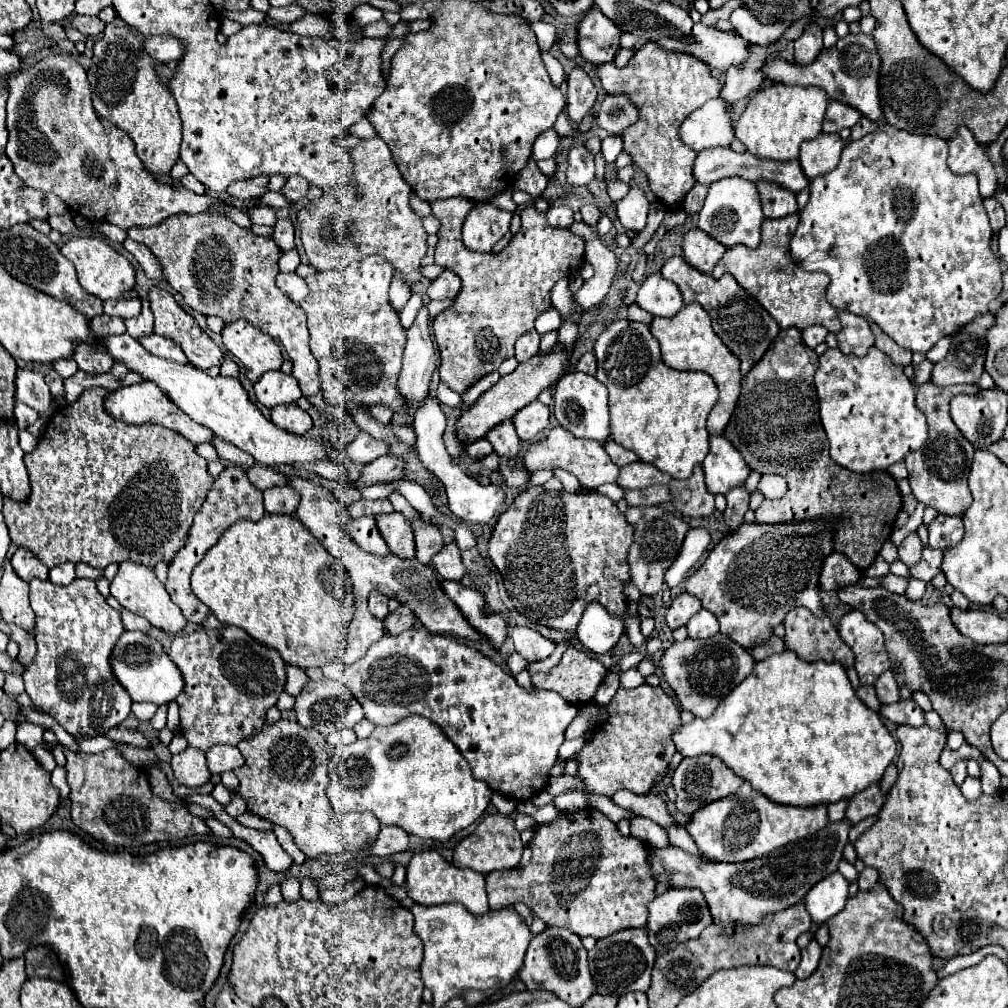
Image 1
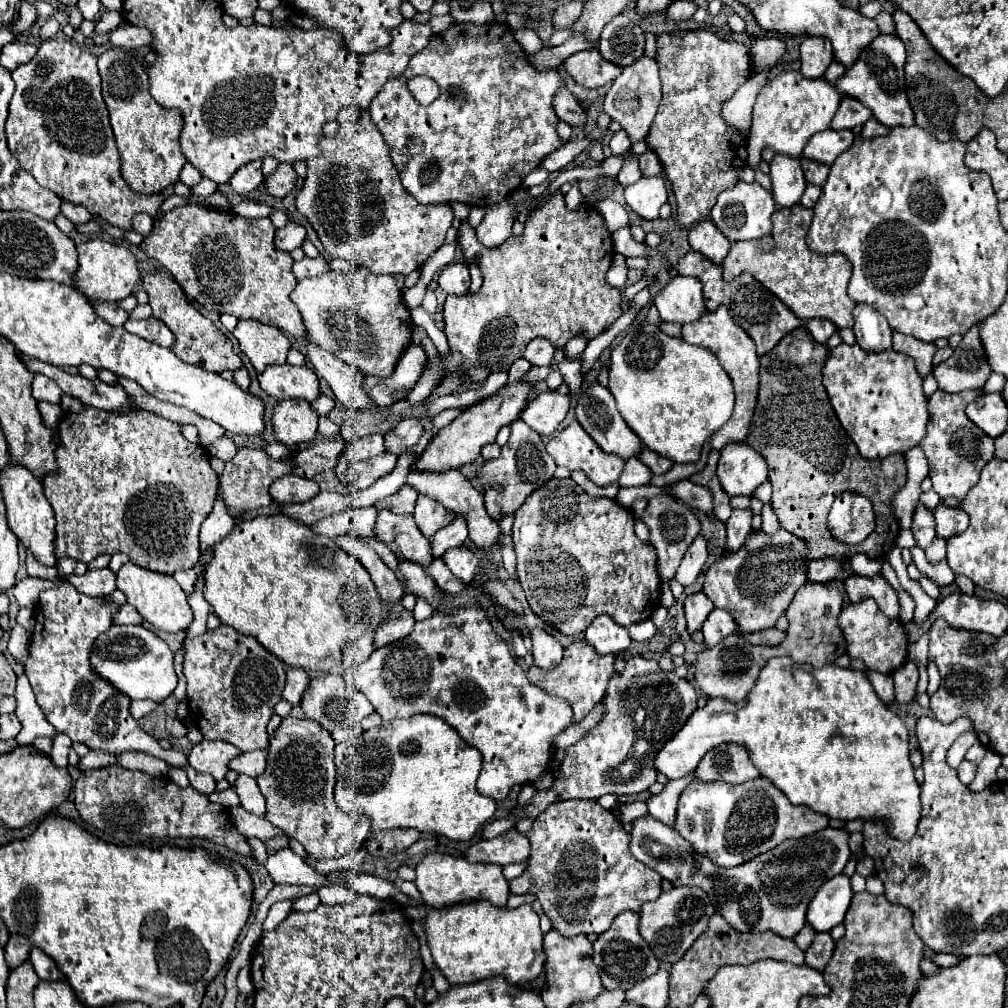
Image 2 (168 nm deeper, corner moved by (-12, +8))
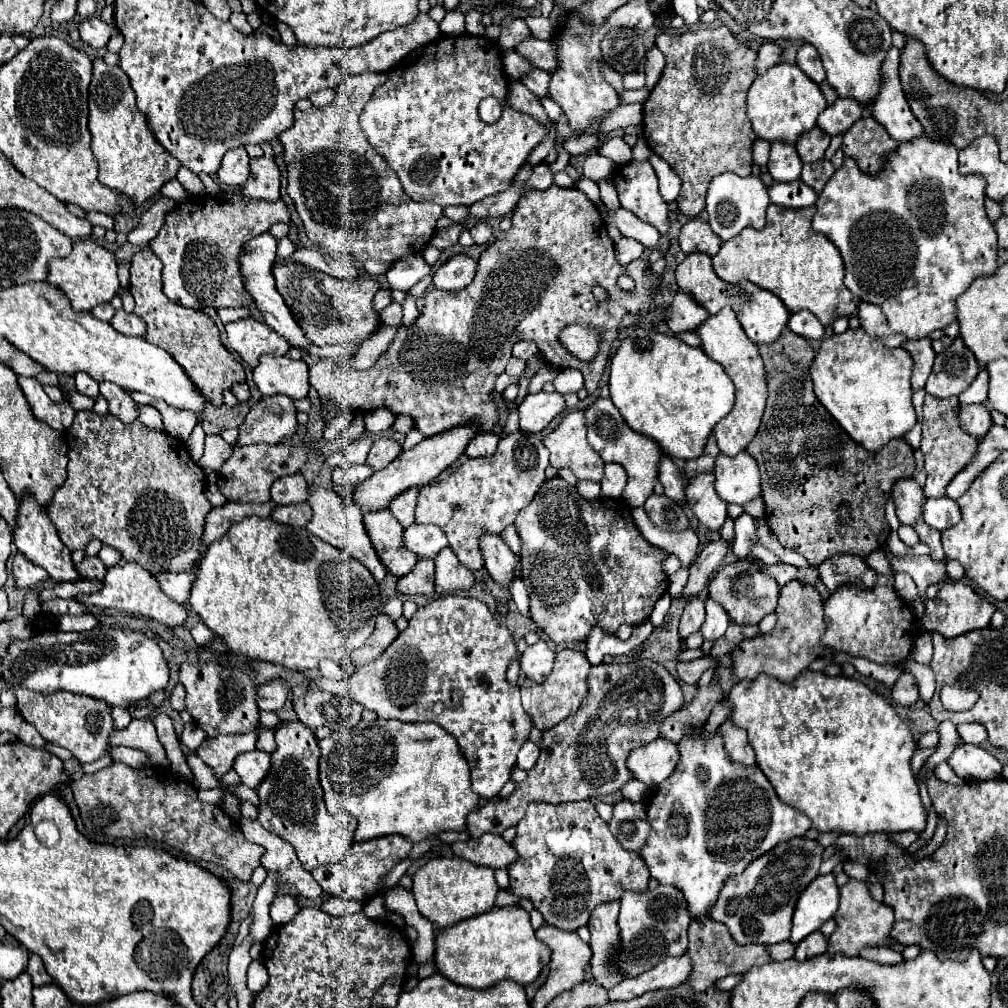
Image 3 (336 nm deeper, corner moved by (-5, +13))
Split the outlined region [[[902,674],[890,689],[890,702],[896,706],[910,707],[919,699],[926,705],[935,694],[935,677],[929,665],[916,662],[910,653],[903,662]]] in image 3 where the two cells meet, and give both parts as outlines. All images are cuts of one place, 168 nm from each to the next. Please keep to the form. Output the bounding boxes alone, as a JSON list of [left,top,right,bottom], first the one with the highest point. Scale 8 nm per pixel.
[[902,653,935,705],[890,671,919,707]]

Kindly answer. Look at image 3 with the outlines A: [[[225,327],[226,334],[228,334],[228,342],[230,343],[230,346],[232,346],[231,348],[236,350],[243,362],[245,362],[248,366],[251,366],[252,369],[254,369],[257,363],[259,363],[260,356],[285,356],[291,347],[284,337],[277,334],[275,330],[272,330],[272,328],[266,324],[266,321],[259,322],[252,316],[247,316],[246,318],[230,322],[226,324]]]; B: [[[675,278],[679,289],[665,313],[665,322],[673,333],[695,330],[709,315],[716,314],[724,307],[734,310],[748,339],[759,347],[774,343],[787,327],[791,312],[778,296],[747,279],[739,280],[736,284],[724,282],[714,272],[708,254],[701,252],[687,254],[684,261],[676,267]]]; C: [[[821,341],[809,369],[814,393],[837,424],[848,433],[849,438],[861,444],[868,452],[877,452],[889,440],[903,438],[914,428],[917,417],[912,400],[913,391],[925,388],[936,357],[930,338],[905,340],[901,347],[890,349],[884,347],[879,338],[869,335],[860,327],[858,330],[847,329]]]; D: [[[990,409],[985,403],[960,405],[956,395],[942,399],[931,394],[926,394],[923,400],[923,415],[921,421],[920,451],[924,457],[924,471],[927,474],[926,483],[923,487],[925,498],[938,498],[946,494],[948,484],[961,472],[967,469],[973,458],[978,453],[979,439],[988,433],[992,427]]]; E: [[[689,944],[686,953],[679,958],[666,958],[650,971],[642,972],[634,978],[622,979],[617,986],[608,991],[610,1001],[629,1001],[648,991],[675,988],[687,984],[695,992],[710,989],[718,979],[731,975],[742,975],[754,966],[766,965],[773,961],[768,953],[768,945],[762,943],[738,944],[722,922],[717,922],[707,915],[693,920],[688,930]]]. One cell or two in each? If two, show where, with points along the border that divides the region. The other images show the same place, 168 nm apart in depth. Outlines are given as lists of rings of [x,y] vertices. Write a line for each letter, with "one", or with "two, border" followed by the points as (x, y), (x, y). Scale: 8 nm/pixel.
A: one
B: two, border (679, 289), (682, 288), (688, 292), (709, 314)
C: two, border (900, 347), (909, 354), (912, 360), (910, 385), (913, 390)
D: two, border (961, 405), (958, 408), (958, 423), (969, 434), (979, 438)
E: two, border (685, 953), (690, 960), (690, 970), (684, 980), (685, 982)

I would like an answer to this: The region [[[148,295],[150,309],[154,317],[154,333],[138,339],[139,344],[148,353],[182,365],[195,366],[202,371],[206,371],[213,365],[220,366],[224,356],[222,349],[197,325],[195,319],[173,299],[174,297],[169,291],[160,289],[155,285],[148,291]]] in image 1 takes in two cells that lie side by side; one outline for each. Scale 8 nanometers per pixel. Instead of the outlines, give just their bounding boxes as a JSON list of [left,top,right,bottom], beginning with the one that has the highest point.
[[148,285,224,371],[138,332,190,365]]

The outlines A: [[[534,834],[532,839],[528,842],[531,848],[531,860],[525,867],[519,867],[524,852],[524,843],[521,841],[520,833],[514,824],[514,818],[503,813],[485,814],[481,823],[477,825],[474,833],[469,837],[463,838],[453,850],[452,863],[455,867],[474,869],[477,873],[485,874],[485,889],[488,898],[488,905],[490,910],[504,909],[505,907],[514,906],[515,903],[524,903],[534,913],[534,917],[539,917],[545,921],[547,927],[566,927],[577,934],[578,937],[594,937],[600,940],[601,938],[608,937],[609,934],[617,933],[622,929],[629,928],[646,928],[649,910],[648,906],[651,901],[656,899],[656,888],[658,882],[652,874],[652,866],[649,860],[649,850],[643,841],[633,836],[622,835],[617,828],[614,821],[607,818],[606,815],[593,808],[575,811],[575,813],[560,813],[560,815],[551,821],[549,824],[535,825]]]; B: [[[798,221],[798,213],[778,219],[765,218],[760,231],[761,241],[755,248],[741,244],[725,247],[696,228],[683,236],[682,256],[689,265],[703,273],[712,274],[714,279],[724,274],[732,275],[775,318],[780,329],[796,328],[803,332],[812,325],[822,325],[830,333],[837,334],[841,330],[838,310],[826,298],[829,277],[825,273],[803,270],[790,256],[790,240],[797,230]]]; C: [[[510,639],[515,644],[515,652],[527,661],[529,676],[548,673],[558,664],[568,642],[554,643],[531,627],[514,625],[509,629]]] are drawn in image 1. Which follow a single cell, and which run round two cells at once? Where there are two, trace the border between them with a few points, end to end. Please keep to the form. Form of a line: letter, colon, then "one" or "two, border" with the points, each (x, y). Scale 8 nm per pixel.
A: two, border (518, 866), (490, 870), (485, 874)
B: two, border (727, 247), (716, 262), (712, 273)
C: two, border (556, 645), (554, 650), (544, 659), (532, 660), (528, 664)

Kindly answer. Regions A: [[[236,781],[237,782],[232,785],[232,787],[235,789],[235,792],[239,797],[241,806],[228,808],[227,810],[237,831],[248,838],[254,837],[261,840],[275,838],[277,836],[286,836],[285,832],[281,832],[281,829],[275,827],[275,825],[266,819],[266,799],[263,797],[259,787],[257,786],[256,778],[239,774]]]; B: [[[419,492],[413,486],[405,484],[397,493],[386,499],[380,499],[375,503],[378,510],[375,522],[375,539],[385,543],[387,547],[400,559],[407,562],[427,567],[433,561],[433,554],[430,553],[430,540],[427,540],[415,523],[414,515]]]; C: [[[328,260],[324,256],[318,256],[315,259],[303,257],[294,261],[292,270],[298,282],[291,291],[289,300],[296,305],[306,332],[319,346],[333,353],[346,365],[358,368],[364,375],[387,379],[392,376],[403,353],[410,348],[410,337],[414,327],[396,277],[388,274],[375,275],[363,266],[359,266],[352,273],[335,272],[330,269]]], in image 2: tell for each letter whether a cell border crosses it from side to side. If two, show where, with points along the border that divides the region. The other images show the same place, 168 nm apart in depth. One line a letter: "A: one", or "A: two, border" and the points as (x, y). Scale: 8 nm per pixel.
A: two, border (240, 806), (256, 816), (265, 818)
B: two, border (378, 510), (384, 508), (397, 514), (411, 516)
C: two, border (331, 270), (319, 276), (310, 276), (298, 280)

